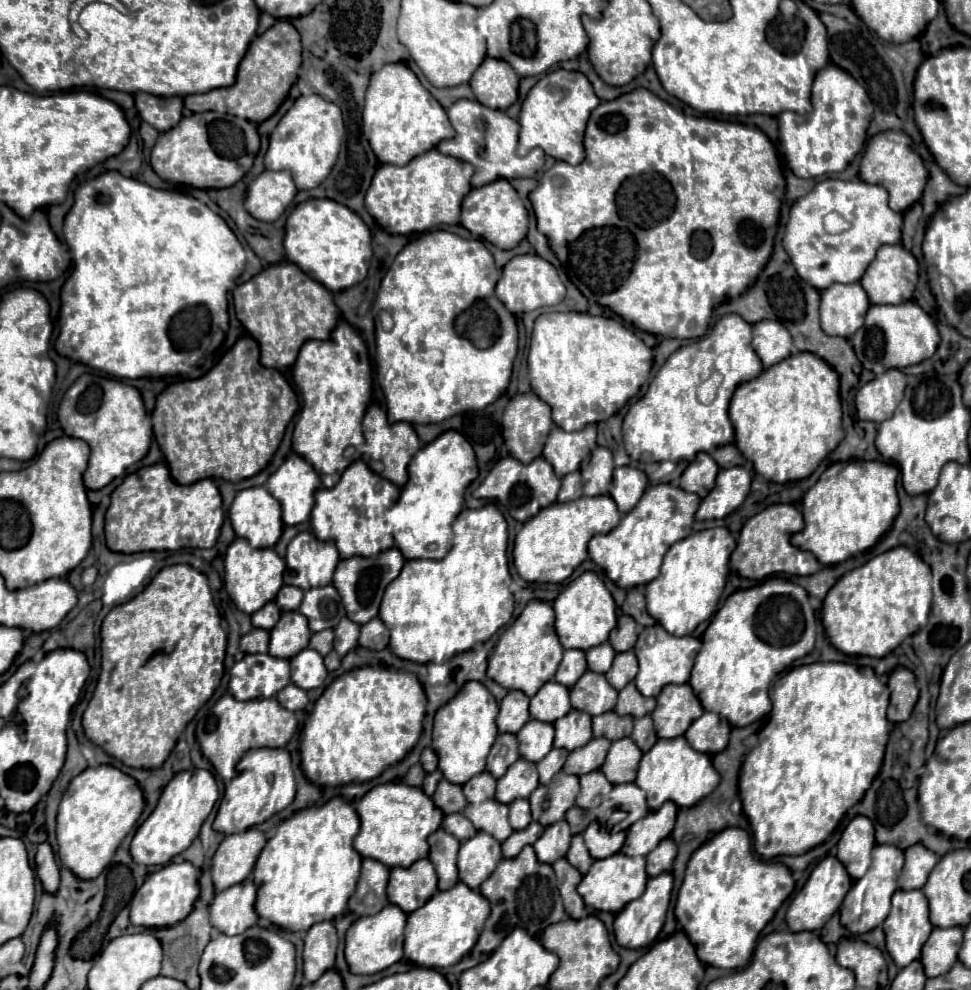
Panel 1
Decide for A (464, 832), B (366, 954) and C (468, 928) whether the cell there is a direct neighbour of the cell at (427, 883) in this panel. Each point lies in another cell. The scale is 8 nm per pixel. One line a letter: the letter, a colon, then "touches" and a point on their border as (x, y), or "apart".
A: apart
B: touches (398, 907)
C: touches (423, 904)

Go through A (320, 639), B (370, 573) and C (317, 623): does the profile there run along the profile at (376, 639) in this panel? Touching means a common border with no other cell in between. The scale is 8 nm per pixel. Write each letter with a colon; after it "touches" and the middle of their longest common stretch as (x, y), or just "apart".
A: apart
B: touches (368, 620)
C: apart

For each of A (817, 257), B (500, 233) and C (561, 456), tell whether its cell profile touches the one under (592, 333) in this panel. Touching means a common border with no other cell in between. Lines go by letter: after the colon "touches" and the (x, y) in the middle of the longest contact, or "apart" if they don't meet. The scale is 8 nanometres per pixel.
A: apart
B: apart
C: touches (570, 431)

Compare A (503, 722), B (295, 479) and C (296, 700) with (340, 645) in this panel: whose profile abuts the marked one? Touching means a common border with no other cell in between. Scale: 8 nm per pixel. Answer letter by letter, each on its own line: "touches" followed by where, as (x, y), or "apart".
A: apart
B: apart
C: apart

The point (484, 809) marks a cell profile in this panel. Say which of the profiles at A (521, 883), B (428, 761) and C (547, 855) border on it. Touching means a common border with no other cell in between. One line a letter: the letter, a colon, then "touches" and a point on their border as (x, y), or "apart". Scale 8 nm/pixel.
A: apart
B: apart
C: apart

